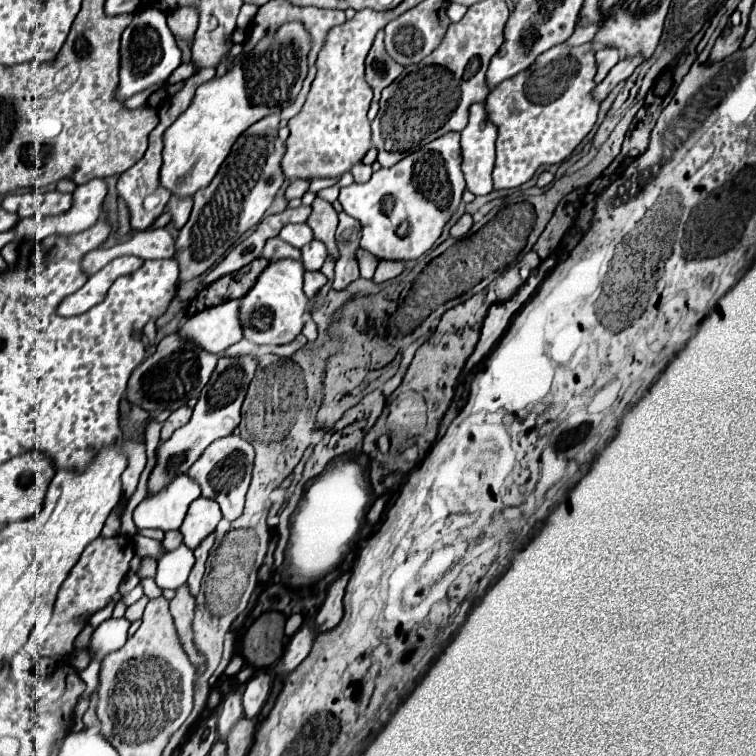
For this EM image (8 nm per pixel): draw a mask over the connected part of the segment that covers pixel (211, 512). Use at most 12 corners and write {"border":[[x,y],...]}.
{"border":[[196,498],[180,526],[184,544],[196,548],[220,522],[220,506]]}

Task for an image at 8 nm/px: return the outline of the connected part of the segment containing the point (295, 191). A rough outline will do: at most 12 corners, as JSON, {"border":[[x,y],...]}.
{"border":[[294,180],[284,198],[302,198],[308,188],[306,180]]}

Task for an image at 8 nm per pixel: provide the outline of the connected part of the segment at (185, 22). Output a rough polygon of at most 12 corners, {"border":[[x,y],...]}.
{"border":[[174,10],[168,26],[176,38],[192,42],[198,26],[194,10]]}

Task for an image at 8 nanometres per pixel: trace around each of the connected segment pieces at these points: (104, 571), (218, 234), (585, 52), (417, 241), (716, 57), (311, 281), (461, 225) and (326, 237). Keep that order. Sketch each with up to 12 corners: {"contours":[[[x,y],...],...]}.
{"contours":[[[100,536],[60,586],[42,656],[72,650],[82,618],[104,608],[134,556]],[[270,114],[238,136],[176,238],[180,282],[262,220],[284,182]],[[558,44],[488,94],[496,190],[592,130],[592,44]],[[460,132],[342,188],[380,260],[428,252],[466,188]],[[746,22],[728,36],[718,38],[710,64],[724,60],[740,48],[746,32]],[[320,272],[304,274],[304,292],[314,296],[324,284],[326,276]],[[472,216],[462,218],[450,228],[450,236],[460,240],[472,226]],[[322,198],[312,204],[308,226],[338,258],[334,232],[338,212]]]}

